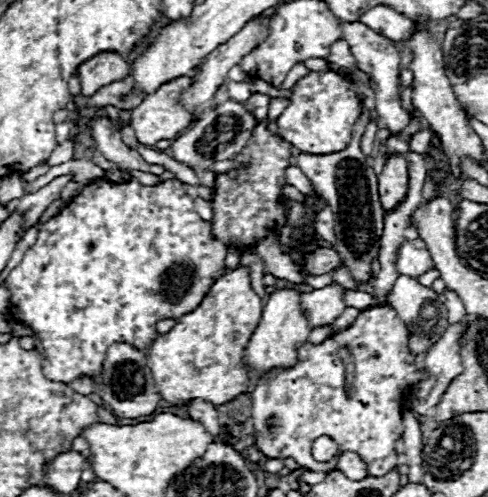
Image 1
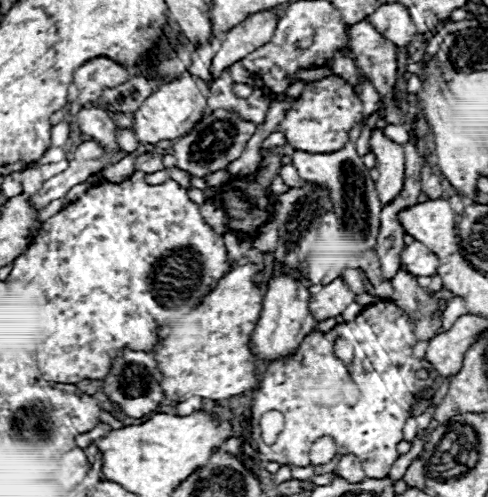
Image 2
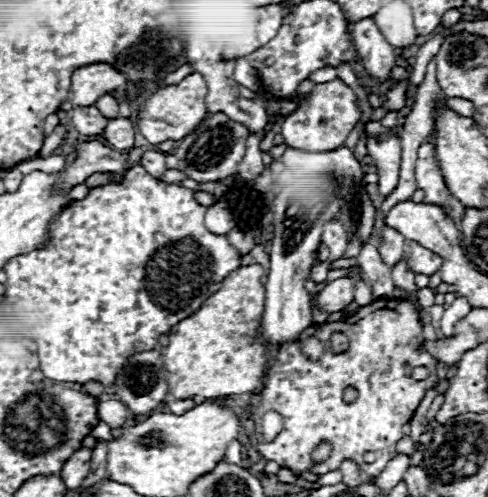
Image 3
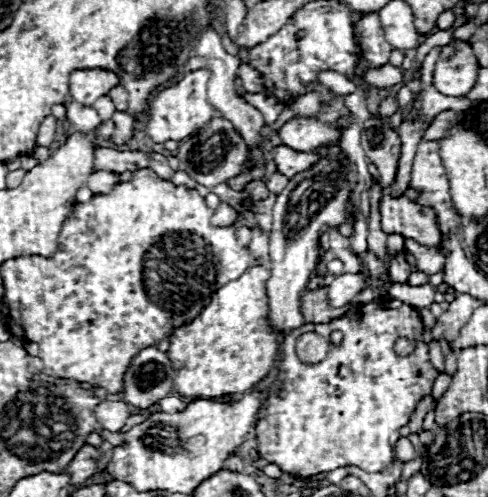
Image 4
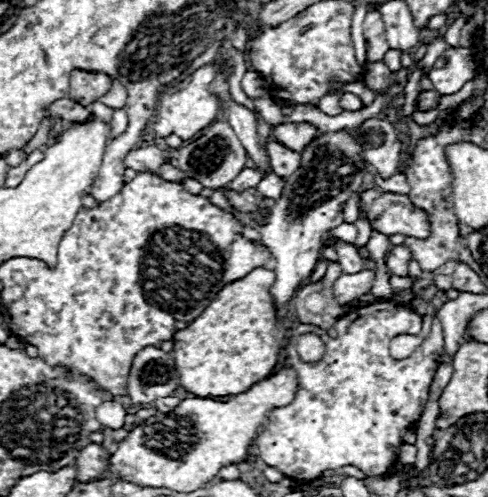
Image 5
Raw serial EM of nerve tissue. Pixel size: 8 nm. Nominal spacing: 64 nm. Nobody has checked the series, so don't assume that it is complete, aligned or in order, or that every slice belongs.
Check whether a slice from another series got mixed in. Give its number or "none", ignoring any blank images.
none

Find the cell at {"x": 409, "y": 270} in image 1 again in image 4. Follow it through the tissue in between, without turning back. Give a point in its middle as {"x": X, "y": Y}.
{"x": 429, "y": 261}

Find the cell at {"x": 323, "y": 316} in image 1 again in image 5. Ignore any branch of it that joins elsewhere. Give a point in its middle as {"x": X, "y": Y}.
{"x": 350, "y": 286}

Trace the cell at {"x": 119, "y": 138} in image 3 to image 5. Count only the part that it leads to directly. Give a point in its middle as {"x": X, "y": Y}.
{"x": 119, "y": 122}

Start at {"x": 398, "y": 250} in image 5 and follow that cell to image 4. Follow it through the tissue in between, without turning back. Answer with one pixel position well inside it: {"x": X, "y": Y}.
{"x": 399, "y": 270}

